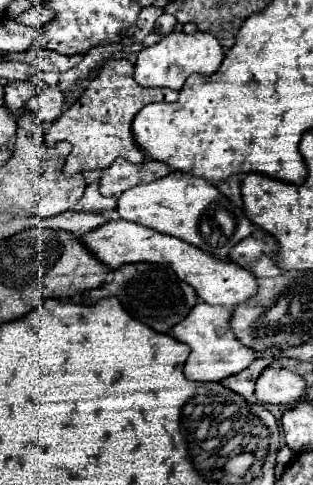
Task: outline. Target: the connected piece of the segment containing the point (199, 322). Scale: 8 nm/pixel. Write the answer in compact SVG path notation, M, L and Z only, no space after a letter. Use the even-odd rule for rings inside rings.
M198 301L190 315L172 327L170 335L190 347L190 355L184 363L184 375L190 381L222 381L224 377L236 375L246 369L254 359L254 351L246 349L230 329L230 311L226 307L214 307L204 301Z

